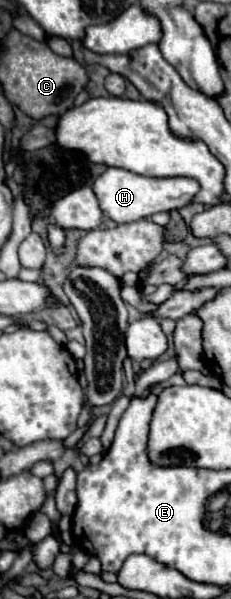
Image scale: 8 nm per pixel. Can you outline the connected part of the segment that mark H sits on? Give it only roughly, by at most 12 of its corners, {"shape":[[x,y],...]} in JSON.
{"shape":[[107,168],[93,192],[125,224],[187,206],[191,178],[147,178]]}

